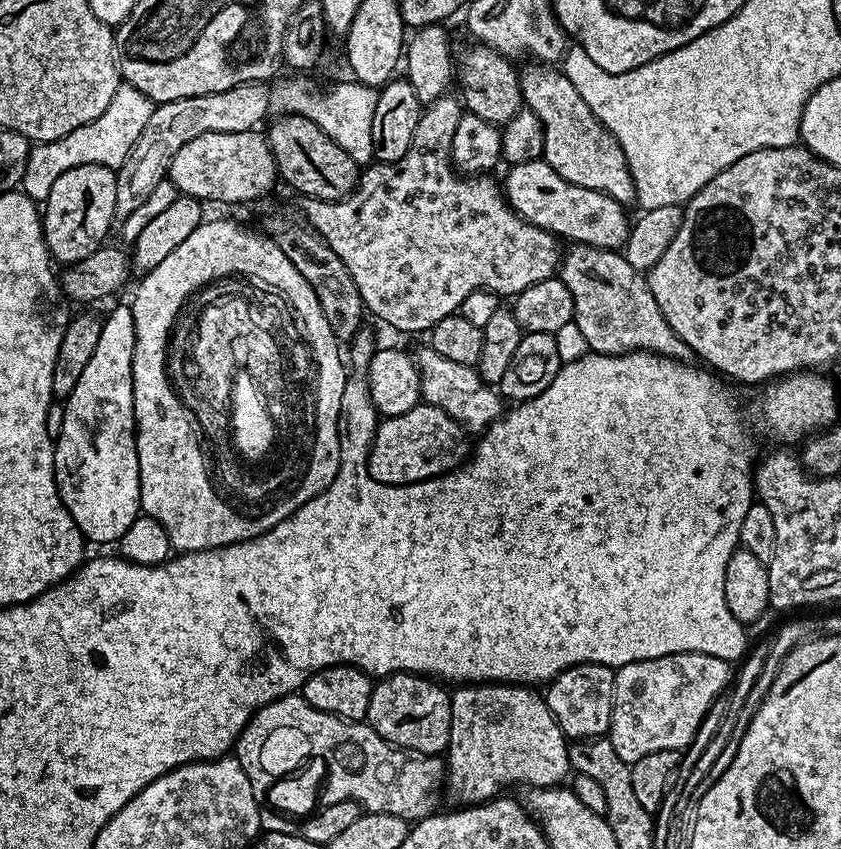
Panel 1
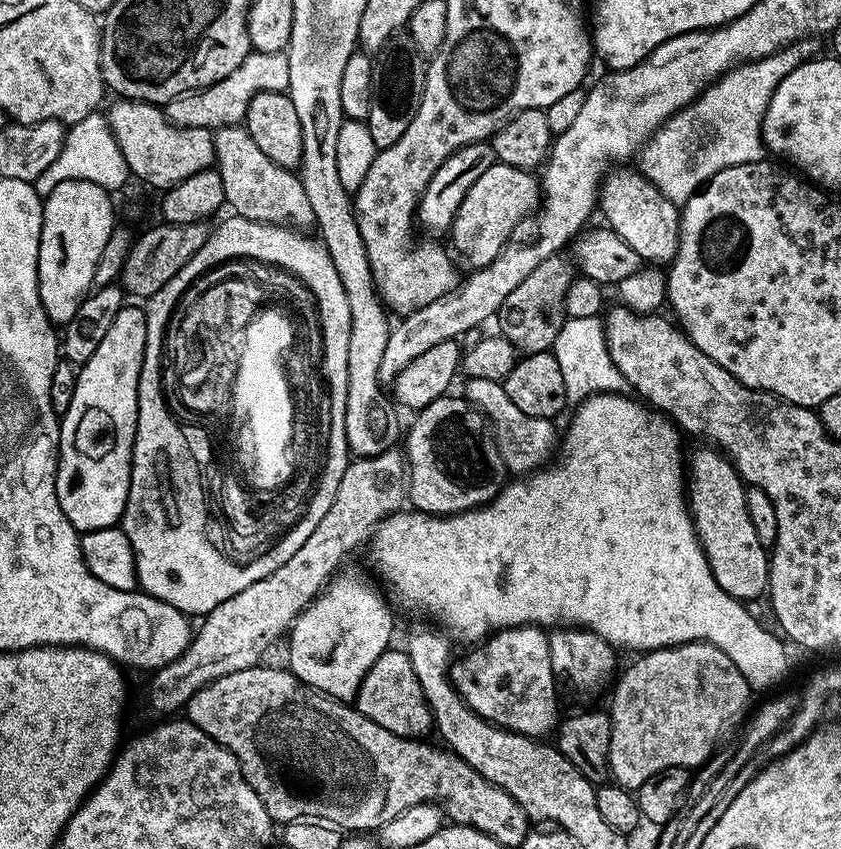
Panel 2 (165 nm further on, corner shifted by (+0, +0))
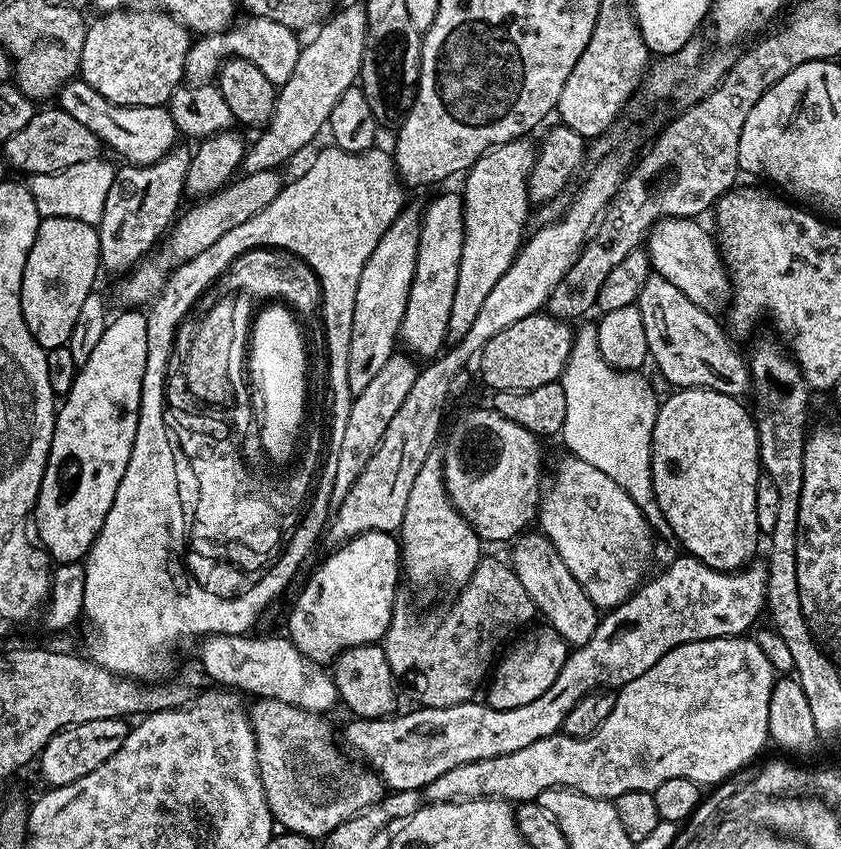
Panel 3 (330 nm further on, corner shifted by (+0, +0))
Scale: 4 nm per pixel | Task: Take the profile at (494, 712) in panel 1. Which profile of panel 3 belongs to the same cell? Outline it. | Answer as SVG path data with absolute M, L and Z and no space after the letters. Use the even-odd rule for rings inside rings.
M547 626L535 628L528 630L533 630L533 632L525 631L523 633L525 636L521 640L513 639L507 645L503 655L499 657L498 663L491 673L490 683L487 685L489 688L486 703L492 708L514 710L514 706L526 706L526 702L534 702L534 698L546 694L546 690L550 690L554 678L558 678L558 670L562 670L562 666L566 662L570 645L561 638L558 630Z

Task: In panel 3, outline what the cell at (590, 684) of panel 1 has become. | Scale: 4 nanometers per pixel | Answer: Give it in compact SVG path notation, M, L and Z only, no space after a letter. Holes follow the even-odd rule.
M528 530L511 541L510 548L510 567L522 582L526 594L530 594L537 613L548 619L545 620L547 627L558 630L561 638L572 648L580 648L590 642L601 613L594 606L594 602L590 602L586 590L582 590L574 574L566 570L566 562L562 562L558 550L554 550L554 542L550 542L550 538L546 538L539 530Z

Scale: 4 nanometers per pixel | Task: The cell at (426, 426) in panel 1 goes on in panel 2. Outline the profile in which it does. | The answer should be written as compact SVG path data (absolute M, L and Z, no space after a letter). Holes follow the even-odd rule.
M452 395L439 396L413 415L416 417L408 428L408 441L402 446L403 455L406 457L407 503L415 511L429 512L431 516L452 516L456 512L468 512L471 508L478 508L497 496L506 483L504 459L493 425L467 399Z

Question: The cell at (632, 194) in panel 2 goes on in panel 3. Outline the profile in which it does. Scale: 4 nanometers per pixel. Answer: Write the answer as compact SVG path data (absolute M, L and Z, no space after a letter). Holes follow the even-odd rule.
M666 218L650 229L646 237L646 251L651 271L678 286L694 306L706 312L720 314L728 307L730 281L720 249L713 233L700 225L696 218Z

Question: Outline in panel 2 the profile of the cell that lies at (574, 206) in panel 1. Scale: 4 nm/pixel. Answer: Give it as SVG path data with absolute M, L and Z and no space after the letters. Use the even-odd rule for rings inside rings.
M494 163L490 170L484 171L466 190L466 198L458 206L458 212L452 219L450 235L451 247L460 251L460 256L469 264L469 269L479 270L487 268L498 258L500 249L512 237L512 231L537 207L538 199L542 194L542 184L536 180L527 168L515 168L509 164Z

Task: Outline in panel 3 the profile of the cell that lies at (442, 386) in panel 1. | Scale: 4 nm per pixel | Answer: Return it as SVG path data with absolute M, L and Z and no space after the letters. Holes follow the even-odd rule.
M564 454L557 462L556 477L543 489L538 528L554 542L566 570L574 574L598 610L617 608L649 575L654 533L642 510L614 478L573 454Z

